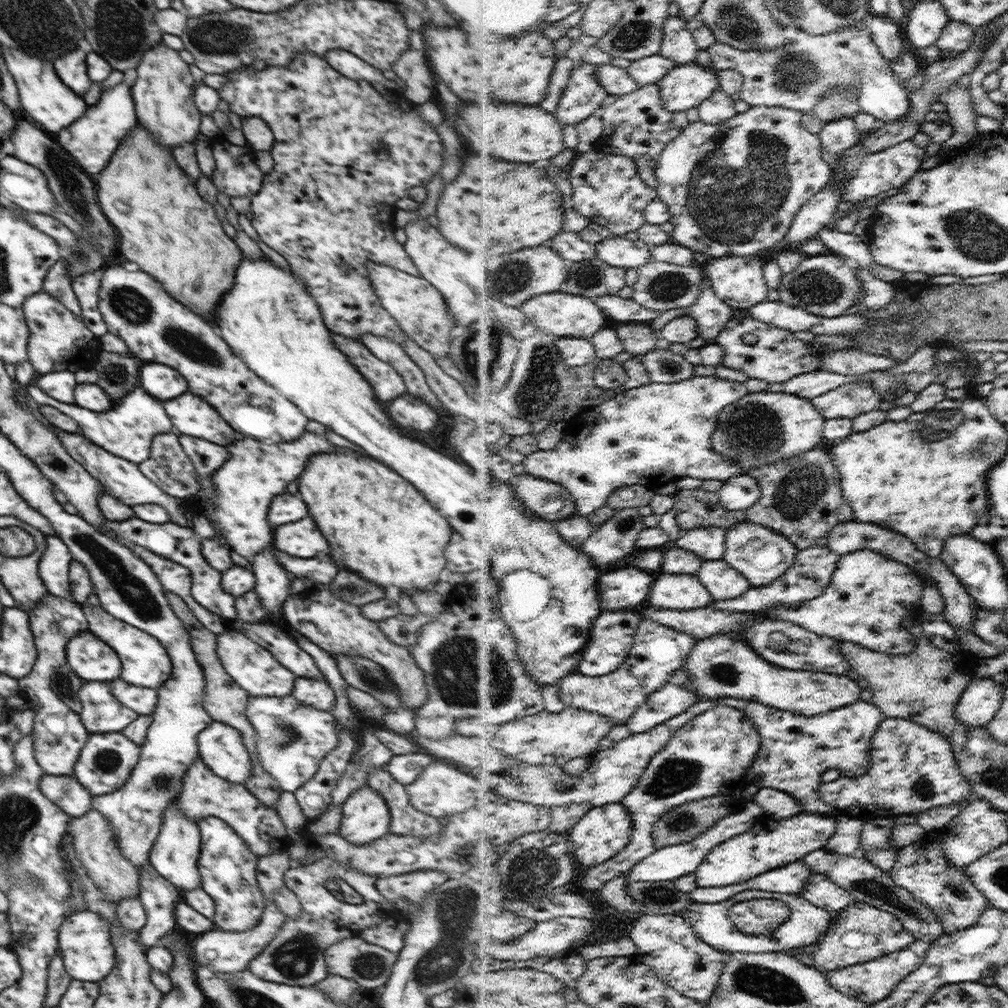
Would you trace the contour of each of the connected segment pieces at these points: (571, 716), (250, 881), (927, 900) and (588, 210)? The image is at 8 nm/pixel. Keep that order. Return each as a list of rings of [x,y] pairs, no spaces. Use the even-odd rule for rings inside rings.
[[[568,706],[566,711],[555,714],[546,708],[542,713],[510,723],[504,723],[493,735],[494,749],[509,757],[519,758],[530,764],[566,764],[574,758],[588,756],[599,750],[600,742],[617,725],[610,716]]]
[[[208,815],[197,820],[201,832],[198,870],[201,887],[215,902],[214,927],[234,933],[258,927],[266,901],[256,878],[258,859],[242,838],[221,818]]]
[[[928,834],[918,842],[901,849],[895,867],[889,871],[894,880],[904,888],[911,890],[919,900],[936,912],[938,921],[944,927],[944,934],[958,933],[977,925],[982,911],[989,905],[982,891],[974,886],[972,879],[965,873],[966,866],[958,868],[949,863],[941,840],[936,842],[932,834]]]
[[[599,149],[578,153],[570,176],[575,186],[574,208],[591,218],[595,227],[604,226],[616,236],[638,233],[648,222],[646,209],[659,196],[659,191],[642,178],[636,160],[622,154]]]

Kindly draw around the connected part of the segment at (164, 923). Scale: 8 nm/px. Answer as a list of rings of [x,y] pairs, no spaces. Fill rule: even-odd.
[[[140,868],[138,899],[146,911],[146,925],[140,929],[140,943],[147,949],[176,927],[175,906],[183,902],[182,891],[161,874]]]

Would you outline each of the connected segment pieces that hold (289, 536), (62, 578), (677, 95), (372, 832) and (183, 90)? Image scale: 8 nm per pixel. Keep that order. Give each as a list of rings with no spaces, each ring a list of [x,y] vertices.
[[[302,518],[298,522],[278,526],[274,532],[274,546],[298,558],[314,558],[318,552],[324,552],[328,548],[328,542],[312,518]]]
[[[46,535],[46,548],[39,562],[39,576],[47,591],[74,601],[70,594],[69,567],[73,562],[68,547],[56,535]]]
[[[693,62],[678,64],[659,86],[666,108],[680,112],[699,107],[704,101],[714,98],[716,90],[722,88],[722,80],[718,70]]]
[[[365,784],[353,792],[341,806],[342,820],[338,834],[352,844],[369,844],[389,834],[390,813],[385,800]]]
[[[161,43],[144,53],[135,69],[138,77],[130,92],[139,125],[164,146],[180,146],[196,141],[202,115],[193,99],[198,83],[190,72],[189,64],[178,55],[178,51]]]

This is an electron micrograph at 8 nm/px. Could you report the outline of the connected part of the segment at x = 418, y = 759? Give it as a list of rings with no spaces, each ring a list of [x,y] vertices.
[[[408,753],[401,755],[393,755],[393,757],[385,764],[384,769],[387,770],[396,782],[408,785],[414,782],[425,766],[434,762],[434,756],[424,753]]]

